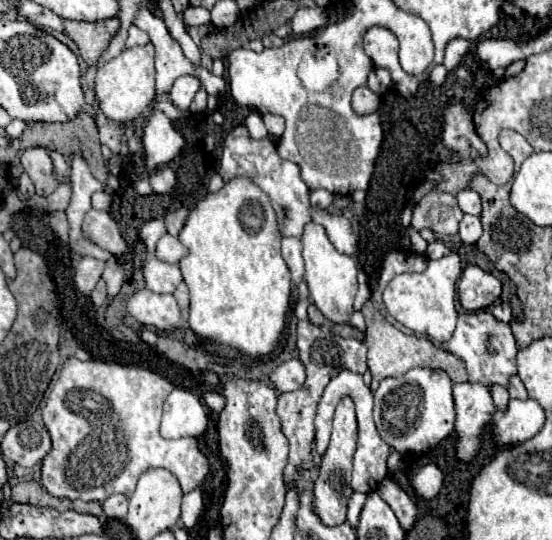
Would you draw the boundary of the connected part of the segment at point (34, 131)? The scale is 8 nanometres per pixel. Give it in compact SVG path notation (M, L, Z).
M80 113L66 123L26 123L26 129L24 129L20 139L22 139L22 149L42 145L42 147L58 149L66 157L70 157L72 151L80 149L82 155L86 157L88 165L90 165L92 175L100 181L108 179L108 171L104 167L104 159L102 159L102 153L100 153L100 143L98 143L98 137L96 137L96 125L94 125L94 119L88 117L88 113Z

